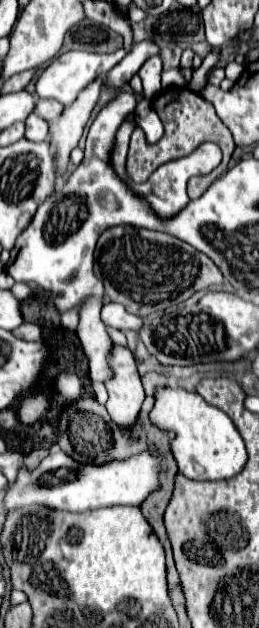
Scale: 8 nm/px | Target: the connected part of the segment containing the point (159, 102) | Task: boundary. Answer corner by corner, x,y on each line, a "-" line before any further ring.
163,89
153,99
153,107
155,107
155,111
159,113
159,117
165,123
165,135
157,143
147,143
145,133
141,131
141,128
136,126
133,129
126,160
127,174
135,183
145,182
159,165
163,165
167,161
173,161
177,157
193,153
201,143
207,143
207,141
217,143
221,147
221,151
223,151
223,161
209,175
191,177
191,181
189,181
189,197
195,199
227,169
227,163
229,163
229,159
233,155
233,149
235,149
233,137
231,137
229,129
217,117
213,105
209,101
205,101
201,95
197,95
197,93
189,91
189,89

